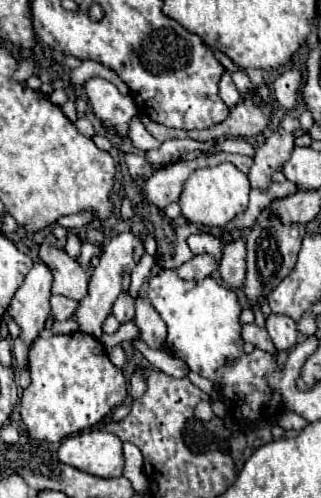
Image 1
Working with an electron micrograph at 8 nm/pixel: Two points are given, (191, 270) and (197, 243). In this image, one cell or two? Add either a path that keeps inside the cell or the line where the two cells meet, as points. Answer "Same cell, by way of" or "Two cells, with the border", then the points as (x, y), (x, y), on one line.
Two cells, with the border (194, 255), (199, 256), (202, 254), (209, 254), (210, 256), (213, 256), (215, 259), (218, 260)

